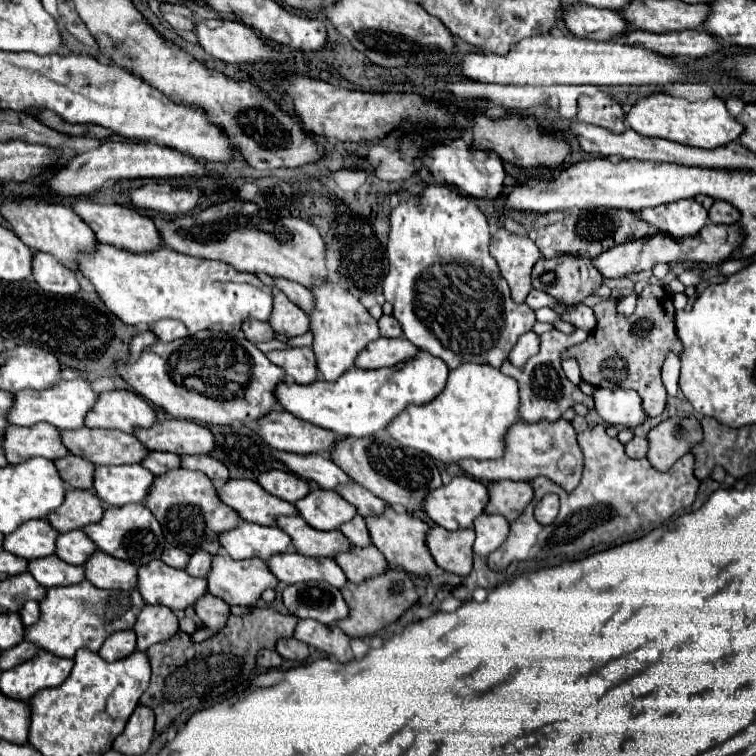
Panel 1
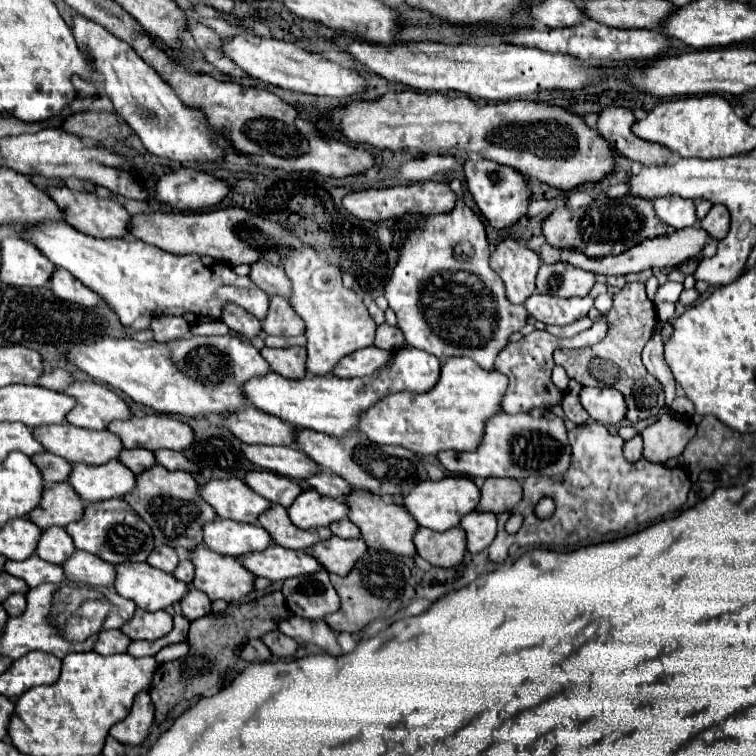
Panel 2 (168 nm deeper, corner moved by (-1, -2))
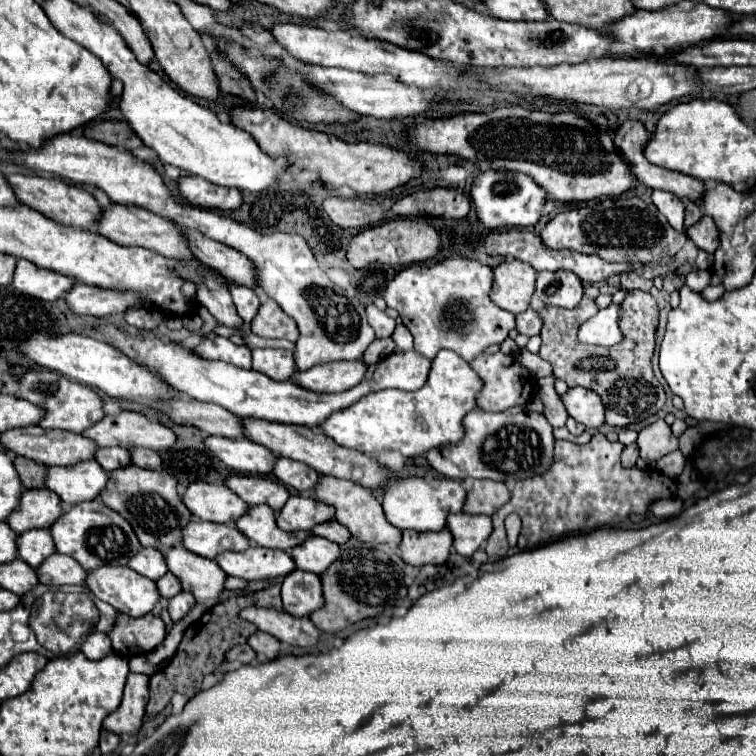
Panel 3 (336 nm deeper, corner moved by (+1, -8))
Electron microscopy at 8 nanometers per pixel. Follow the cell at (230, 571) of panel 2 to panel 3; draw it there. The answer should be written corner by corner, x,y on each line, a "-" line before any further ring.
172,546
164,556
168,570
180,580
182,590
194,594
196,604
210,610
224,590
226,574
222,574
222,568
214,560
190,554
182,546

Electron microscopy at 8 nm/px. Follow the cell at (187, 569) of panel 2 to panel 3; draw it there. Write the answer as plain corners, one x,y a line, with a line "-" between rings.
170,572
156,580
156,588
158,588
160,596
164,596
164,598
172,598
172,596
176,596
182,590
178,578
174,578
174,574
170,574

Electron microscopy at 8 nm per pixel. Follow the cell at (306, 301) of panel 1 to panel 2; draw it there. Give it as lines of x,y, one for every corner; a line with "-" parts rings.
256,262
252,264
252,272
250,278
256,286
260,286
268,296
282,296
288,298
292,296
290,290
290,280
288,276
284,276
284,270
280,266
274,266
270,262

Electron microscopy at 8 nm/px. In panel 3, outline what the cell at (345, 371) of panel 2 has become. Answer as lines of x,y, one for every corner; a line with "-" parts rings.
328,362
322,366
312,366
306,372
296,372
290,380
312,392
344,392
354,388
366,372
366,364
358,362

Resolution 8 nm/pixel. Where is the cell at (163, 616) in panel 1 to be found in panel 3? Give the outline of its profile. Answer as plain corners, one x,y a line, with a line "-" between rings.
118,614
108,636
114,652
130,660
138,654
152,652
164,640
166,630
160,616
146,614
140,618
130,618
126,614

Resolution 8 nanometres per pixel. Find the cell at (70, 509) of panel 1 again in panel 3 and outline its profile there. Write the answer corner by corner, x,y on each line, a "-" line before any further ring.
48,488
38,490
24,490
22,502
18,502
18,510
10,514
6,520
14,532
26,532
32,528
48,528
54,524
54,518
62,514
62,500
58,494
50,492

